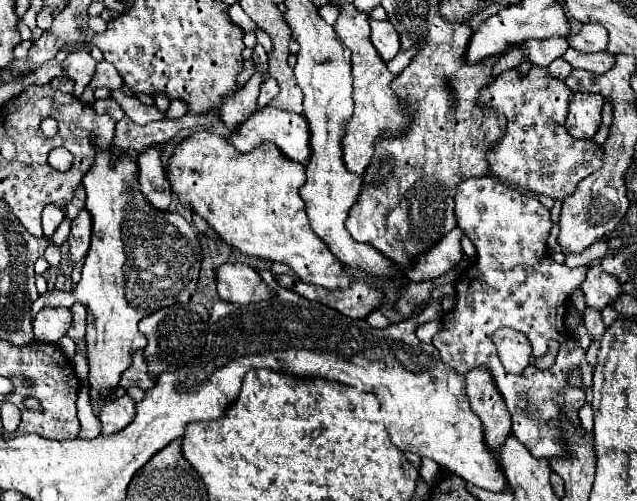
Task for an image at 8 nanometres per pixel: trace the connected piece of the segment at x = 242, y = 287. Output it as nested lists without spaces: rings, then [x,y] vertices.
[[[226,262],[218,266],[216,284],[218,284],[218,294],[224,302],[250,304],[250,302],[270,300],[274,296],[274,292],[264,284],[264,280],[248,264]]]

